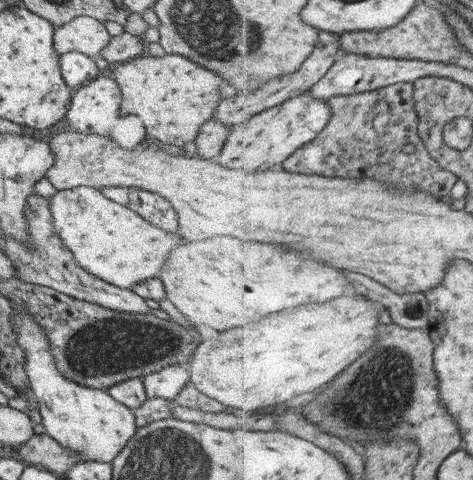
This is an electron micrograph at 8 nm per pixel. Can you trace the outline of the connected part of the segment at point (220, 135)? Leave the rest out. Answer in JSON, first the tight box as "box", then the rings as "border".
{"box":[194,118,229,158],"border":[[[213,118],[205,124],[199,126],[197,136],[195,136],[195,153],[194,156],[198,158],[215,158],[219,151],[223,148],[223,143],[227,135],[229,135],[229,128],[227,124],[221,122],[213,122]]]}

